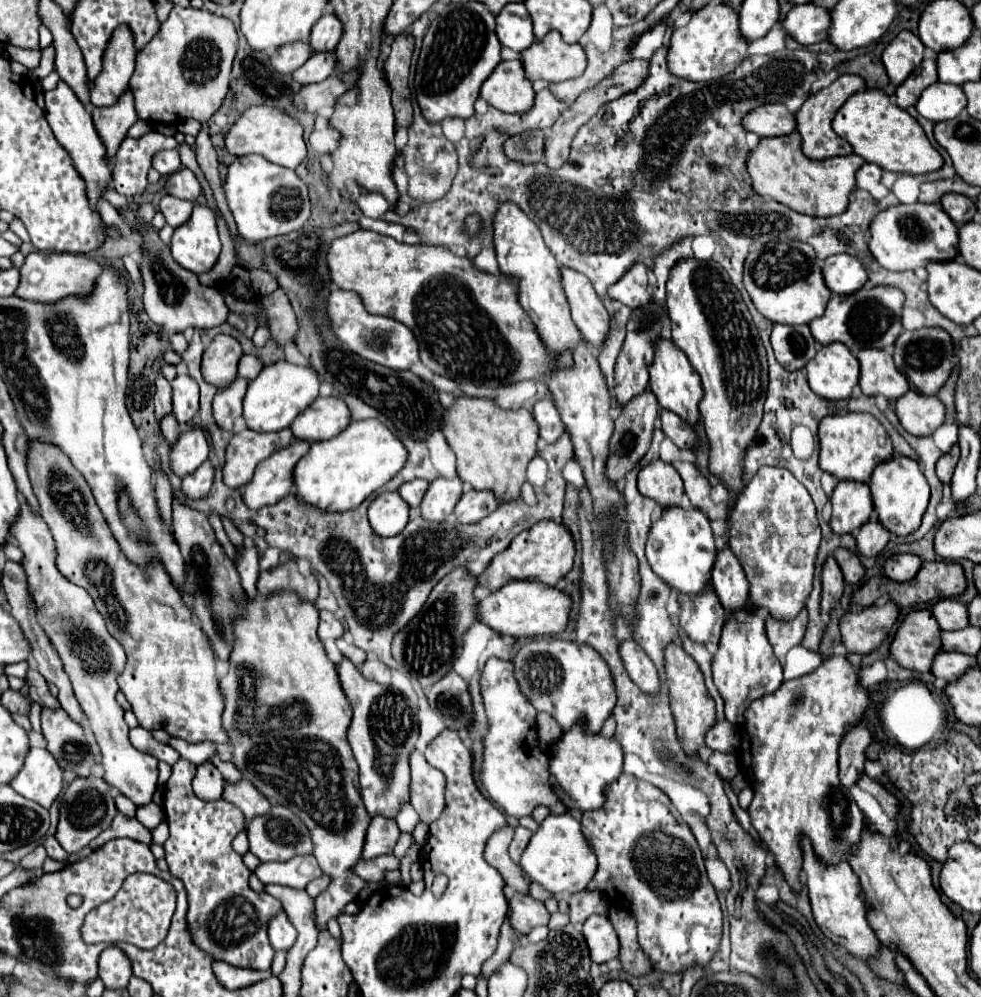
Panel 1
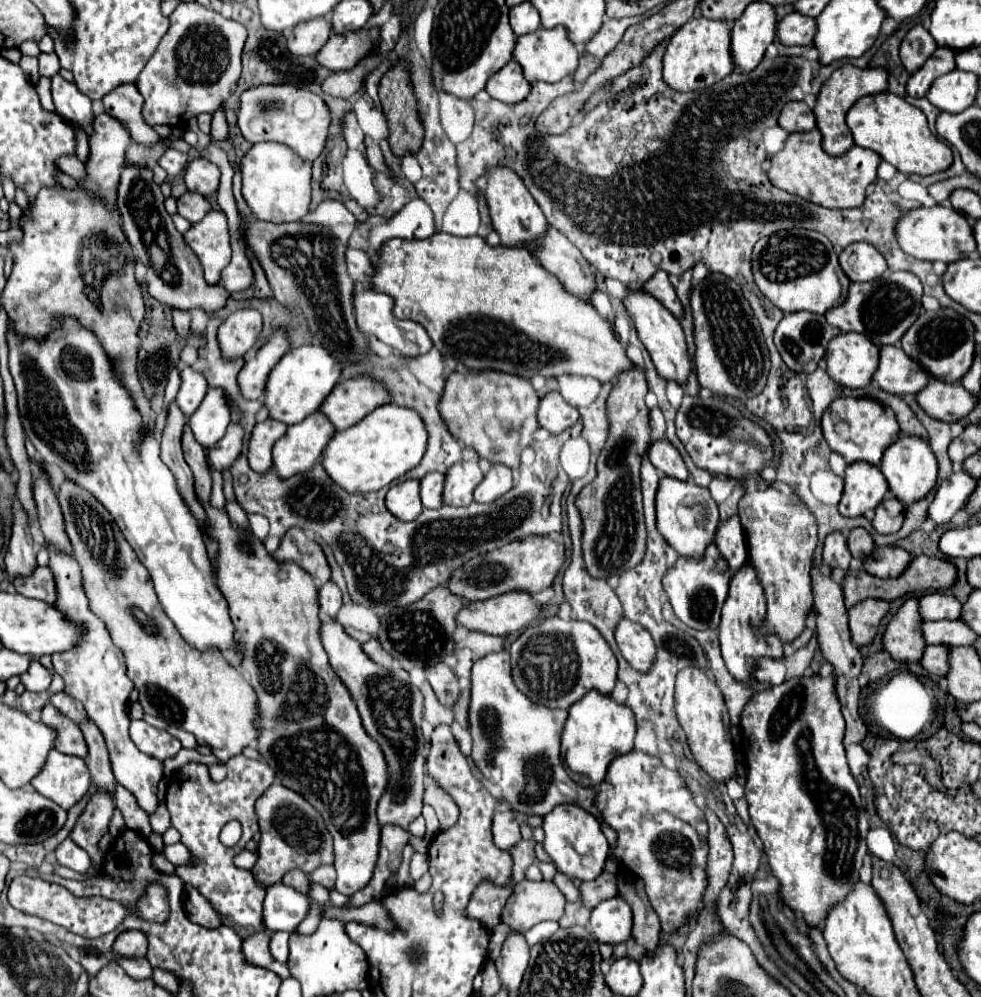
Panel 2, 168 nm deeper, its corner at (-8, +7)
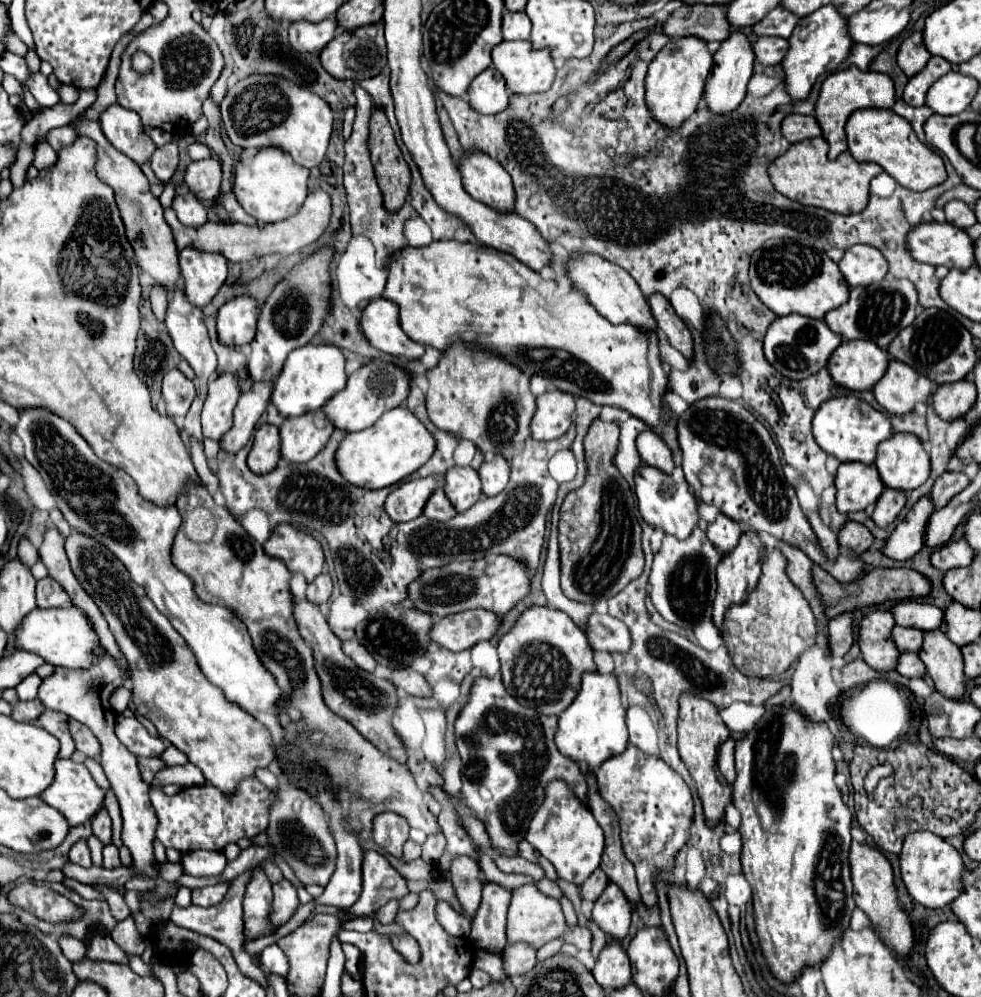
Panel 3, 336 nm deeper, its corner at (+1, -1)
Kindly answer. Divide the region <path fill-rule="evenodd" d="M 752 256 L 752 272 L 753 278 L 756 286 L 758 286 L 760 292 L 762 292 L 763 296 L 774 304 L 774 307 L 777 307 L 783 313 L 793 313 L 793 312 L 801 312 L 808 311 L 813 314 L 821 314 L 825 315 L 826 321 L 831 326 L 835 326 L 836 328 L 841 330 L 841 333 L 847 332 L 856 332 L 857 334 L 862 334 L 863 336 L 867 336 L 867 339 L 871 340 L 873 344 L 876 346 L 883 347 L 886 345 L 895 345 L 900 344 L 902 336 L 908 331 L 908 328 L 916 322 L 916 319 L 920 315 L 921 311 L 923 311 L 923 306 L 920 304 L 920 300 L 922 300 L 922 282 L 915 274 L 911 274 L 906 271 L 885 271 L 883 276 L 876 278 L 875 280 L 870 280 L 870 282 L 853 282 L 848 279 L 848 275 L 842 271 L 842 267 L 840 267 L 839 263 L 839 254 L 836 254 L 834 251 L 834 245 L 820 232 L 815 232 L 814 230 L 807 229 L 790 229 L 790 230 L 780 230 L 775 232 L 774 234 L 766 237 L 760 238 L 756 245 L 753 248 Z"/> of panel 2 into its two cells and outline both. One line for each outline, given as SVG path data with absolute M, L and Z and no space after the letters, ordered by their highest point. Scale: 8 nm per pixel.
M807 229L780 230L760 238L753 248L752 272L763 296L783 313L825 312L842 304L851 285L842 271L834 245L820 232Z
M885 271L883 276L870 280L870 282L853 282L847 292L847 298L842 304L830 308L825 312L826 321L831 326L841 330L841 333L856 332L867 336L876 346L883 347L886 345L900 344L902 336L908 331L908 328L916 322L916 319L923 311L920 304L922 300L922 282L915 274L906 271Z

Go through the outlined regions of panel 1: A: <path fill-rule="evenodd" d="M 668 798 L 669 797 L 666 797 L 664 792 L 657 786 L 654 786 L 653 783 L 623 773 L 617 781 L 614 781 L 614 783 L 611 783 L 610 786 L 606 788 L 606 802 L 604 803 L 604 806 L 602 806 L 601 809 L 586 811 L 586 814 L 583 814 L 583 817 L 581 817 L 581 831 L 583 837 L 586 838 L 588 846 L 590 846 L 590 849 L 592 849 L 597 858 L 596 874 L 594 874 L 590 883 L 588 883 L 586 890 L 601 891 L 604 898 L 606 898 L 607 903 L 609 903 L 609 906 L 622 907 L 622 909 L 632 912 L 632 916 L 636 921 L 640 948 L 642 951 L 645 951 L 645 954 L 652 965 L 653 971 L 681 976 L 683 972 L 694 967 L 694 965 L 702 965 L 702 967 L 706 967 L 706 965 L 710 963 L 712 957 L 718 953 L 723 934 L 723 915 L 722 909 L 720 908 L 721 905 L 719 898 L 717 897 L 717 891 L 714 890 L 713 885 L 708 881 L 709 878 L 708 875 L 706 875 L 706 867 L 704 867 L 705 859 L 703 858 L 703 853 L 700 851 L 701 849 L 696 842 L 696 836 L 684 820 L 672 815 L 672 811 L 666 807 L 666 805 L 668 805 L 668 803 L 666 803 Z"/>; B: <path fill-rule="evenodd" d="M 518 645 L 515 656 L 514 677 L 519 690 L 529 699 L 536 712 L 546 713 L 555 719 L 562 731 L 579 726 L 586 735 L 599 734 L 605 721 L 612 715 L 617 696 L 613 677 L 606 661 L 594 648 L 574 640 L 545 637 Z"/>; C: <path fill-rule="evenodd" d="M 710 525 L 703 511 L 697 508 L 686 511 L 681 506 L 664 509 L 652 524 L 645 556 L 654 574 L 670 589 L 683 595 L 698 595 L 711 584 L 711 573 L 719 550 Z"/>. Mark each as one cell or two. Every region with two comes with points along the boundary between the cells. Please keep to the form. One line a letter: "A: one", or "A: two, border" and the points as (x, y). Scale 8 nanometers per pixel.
A: one
B: one
C: one

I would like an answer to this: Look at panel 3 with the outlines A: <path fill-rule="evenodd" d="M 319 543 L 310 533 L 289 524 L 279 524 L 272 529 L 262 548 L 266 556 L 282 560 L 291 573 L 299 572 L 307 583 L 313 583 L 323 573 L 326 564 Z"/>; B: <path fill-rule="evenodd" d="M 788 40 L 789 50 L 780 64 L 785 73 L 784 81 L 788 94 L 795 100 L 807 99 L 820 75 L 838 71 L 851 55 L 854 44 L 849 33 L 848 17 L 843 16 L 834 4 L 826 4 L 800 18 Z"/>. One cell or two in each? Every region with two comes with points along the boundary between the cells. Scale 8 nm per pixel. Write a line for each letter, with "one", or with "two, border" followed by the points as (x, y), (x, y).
A: one
B: one

